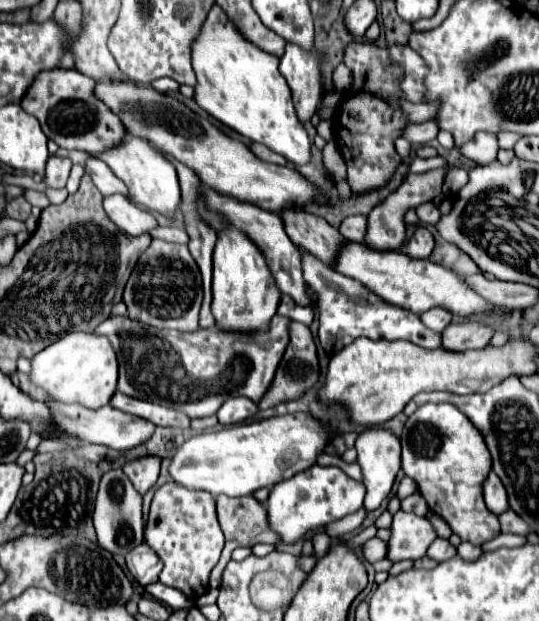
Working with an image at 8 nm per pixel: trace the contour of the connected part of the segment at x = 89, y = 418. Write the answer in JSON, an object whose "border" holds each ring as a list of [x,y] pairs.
{"border":[[[46,401],[48,409],[52,409],[52,417],[56,417],[56,425],[64,429],[64,433],[72,433],[74,437],[80,437],[84,443],[98,443],[112,447],[116,451],[126,451],[132,449],[144,441],[148,441],[154,433],[154,425],[150,421],[144,421],[142,417],[132,417],[128,413],[122,413],[118,409],[112,409],[110,405],[100,407],[96,411],[86,409],[82,405],[72,405],[72,403],[60,403],[60,401]]]}

